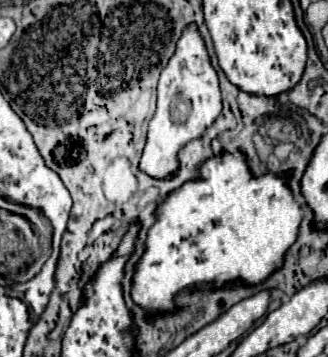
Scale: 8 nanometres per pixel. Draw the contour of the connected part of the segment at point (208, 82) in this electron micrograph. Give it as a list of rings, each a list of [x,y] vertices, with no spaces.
[[[190,25],[184,35],[180,37],[176,45],[176,53],[164,67],[158,83],[158,109],[148,123],[148,135],[146,135],[146,147],[140,157],[140,171],[150,175],[152,179],[170,179],[176,175],[180,161],[178,151],[192,139],[198,139],[204,135],[210,123],[216,121],[216,117],[222,111],[220,101],[220,87],[218,87],[218,75],[210,65],[210,57],[206,53],[204,41],[196,29],[196,25]]]

